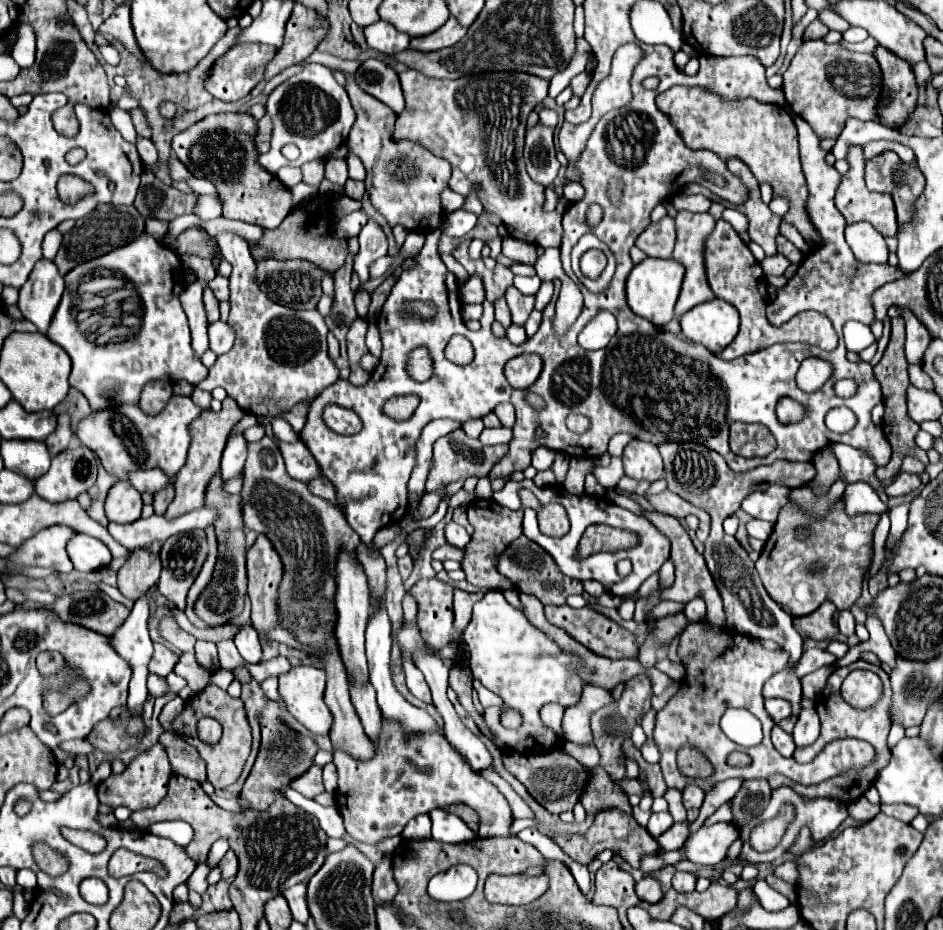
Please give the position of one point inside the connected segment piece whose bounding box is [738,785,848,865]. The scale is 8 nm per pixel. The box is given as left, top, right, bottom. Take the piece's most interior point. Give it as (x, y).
(822, 816)

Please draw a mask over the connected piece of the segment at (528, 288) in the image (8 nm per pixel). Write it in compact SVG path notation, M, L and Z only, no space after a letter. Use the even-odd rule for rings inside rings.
M516 275L514 277L514 287L518 291L522 291L524 295L536 295L538 289L540 289L540 277L534 275L534 277L522 277L522 275Z

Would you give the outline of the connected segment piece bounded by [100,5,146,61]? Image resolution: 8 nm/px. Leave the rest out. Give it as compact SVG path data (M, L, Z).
M120 5L112 17L108 17L102 27L100 27L100 33L104 35L112 35L116 39L120 39L128 51L132 51L140 61L146 61L142 51L138 49L136 45L136 39L134 39L134 31L132 31L132 23L130 23L130 7L128 5Z

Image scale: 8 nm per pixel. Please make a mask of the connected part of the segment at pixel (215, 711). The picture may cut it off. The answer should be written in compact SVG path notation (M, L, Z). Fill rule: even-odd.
M208 685L204 691L196 693L182 709L182 713L170 721L170 723L162 723L164 731L172 731L176 735L180 735L184 741L188 741L190 745L194 745L200 753L200 757L206 761L206 775L208 775L208 781L214 785L214 789L224 789L228 785L232 785L240 773L242 773L242 767L246 763L246 757L250 753L250 743L252 743L252 735L250 735L250 725L248 725L248 719L246 719L246 711L244 711L244 703L240 699L232 699L224 689L216 687L216 685ZM202 717L212 717L216 719L224 733L222 733L222 739L218 741L218 745L210 747L206 743L202 743L198 739L198 733L196 733L196 723L198 719Z

